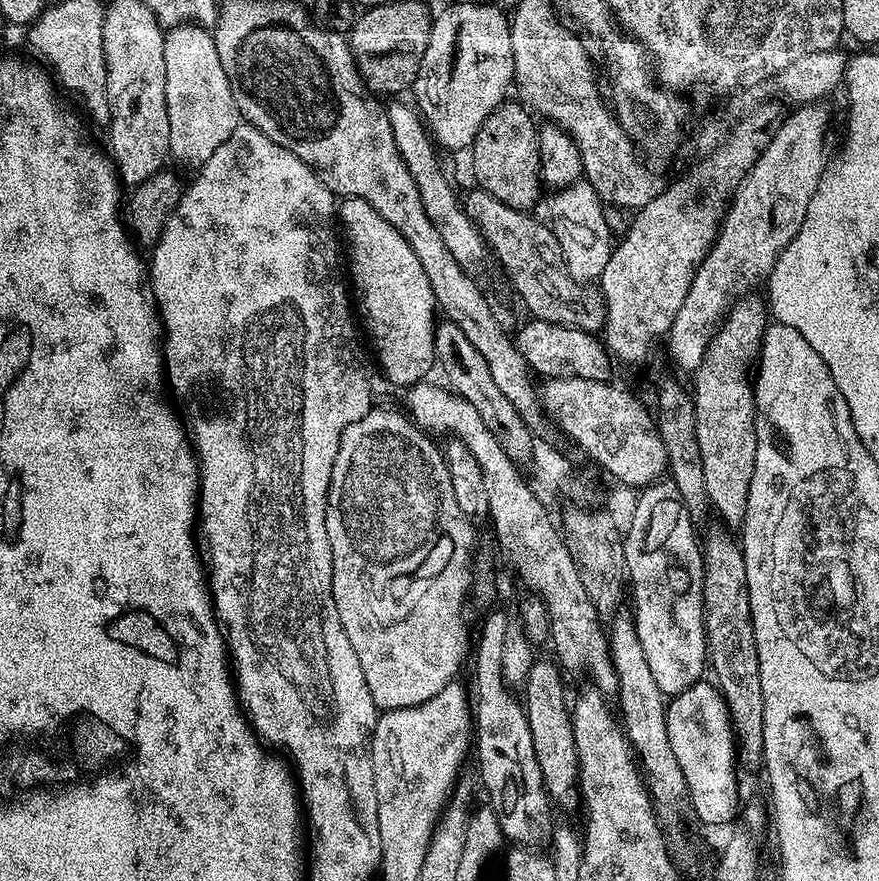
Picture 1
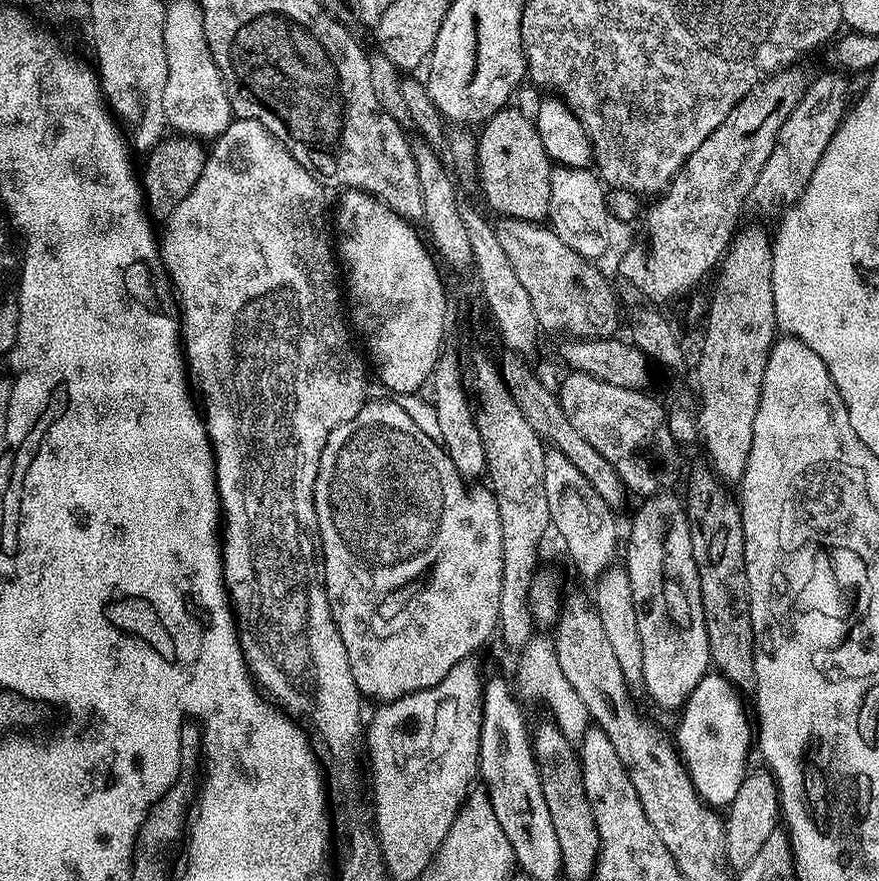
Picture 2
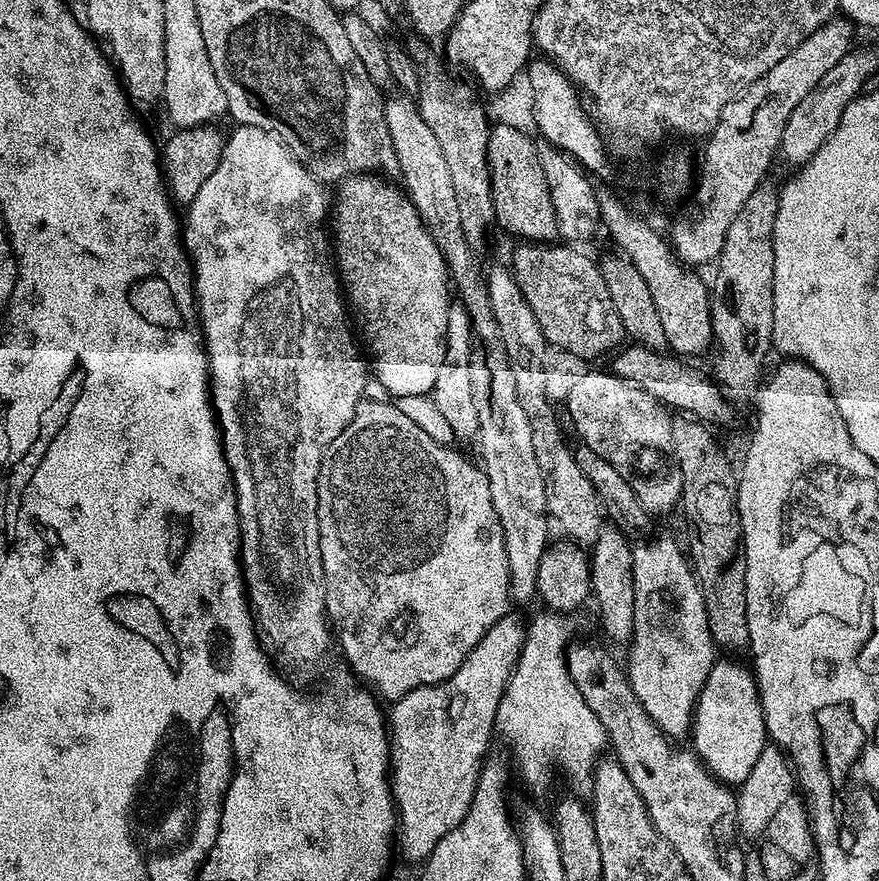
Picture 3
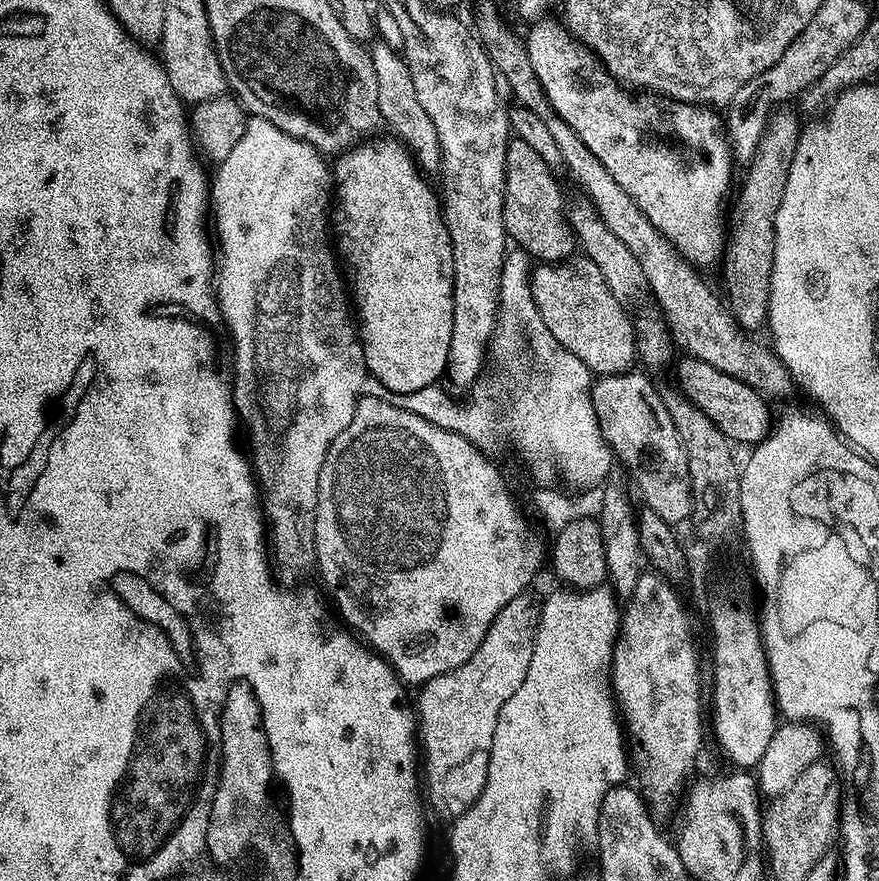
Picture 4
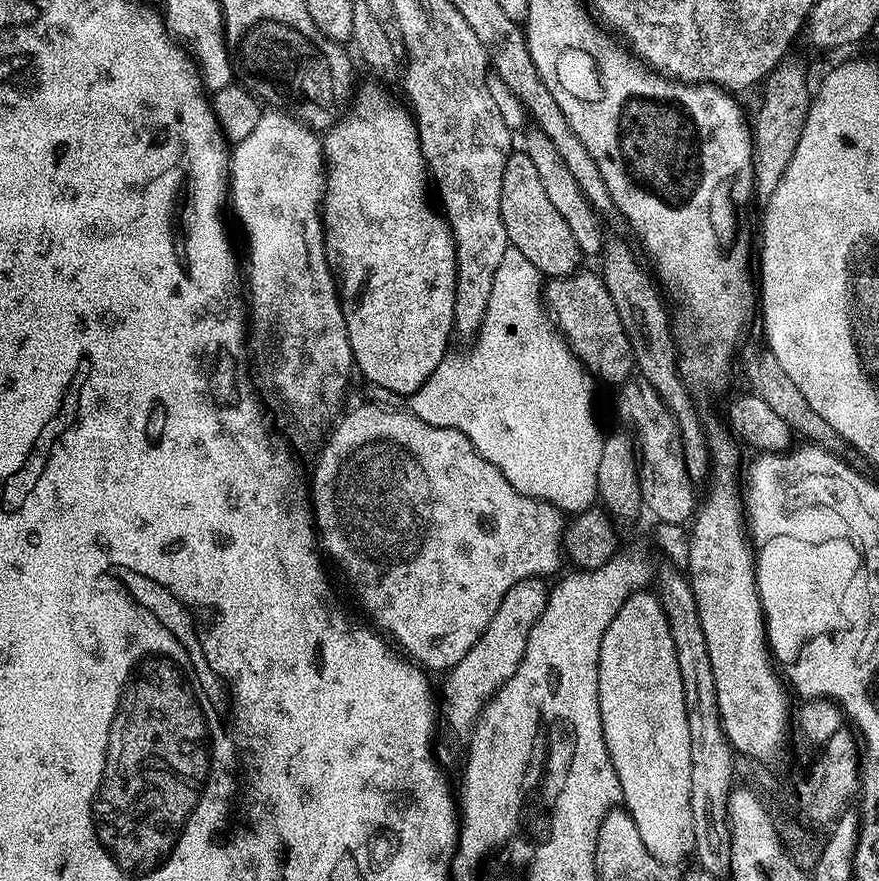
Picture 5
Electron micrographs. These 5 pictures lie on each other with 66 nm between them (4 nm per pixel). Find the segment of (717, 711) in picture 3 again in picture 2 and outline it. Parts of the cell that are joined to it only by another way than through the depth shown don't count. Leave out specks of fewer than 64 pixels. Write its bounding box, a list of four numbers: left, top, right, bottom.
[674,674,754,810]

